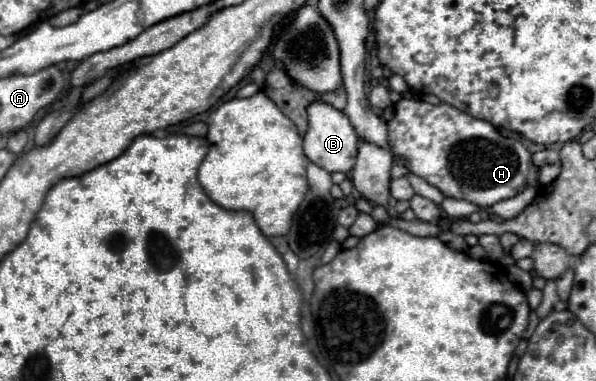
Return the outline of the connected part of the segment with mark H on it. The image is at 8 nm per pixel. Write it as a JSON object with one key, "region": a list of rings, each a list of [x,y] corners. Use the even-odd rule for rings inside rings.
{"region":[[[402,98],[394,108],[394,118],[388,122],[392,152],[404,156],[408,170],[440,188],[444,196],[464,198],[488,208],[500,200],[514,198],[536,180],[536,168],[524,144],[502,136],[490,122],[468,116],[450,104],[432,106]]]}

